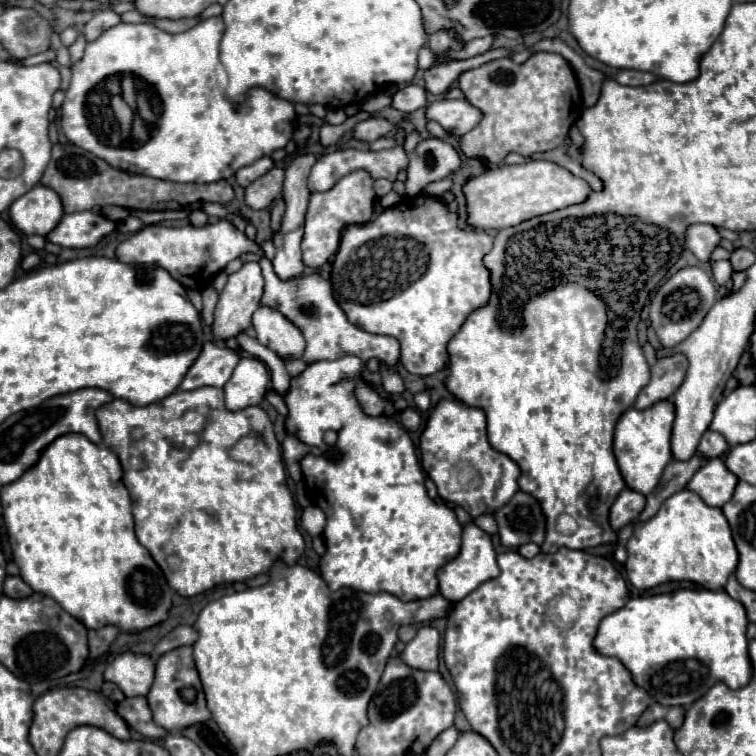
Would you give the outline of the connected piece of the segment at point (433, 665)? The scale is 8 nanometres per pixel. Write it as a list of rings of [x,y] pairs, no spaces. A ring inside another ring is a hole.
[[[421,626],[417,636],[401,652],[401,658],[411,668],[437,670],[439,646],[441,646],[441,634],[431,626]]]

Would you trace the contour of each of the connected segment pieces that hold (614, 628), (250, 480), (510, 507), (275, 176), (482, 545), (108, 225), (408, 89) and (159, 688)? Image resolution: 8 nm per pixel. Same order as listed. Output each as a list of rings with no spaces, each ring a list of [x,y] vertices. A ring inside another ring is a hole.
[[[679,590],[673,594],[631,598],[623,608],[601,620],[593,646],[599,654],[621,660],[633,682],[661,706],[689,706],[715,682],[723,682],[729,688],[743,688],[749,682],[751,660],[747,654],[745,630],[745,608],[737,600],[731,600],[727,592]]]
[[[201,386],[191,392],[173,392],[167,398],[159,400],[157,404],[147,404],[147,406],[133,406],[131,402],[125,400],[113,400],[111,404],[105,404],[97,412],[97,422],[101,430],[101,444],[111,448],[117,458],[121,460],[123,468],[123,478],[121,482],[125,484],[131,504],[133,504],[133,520],[135,520],[135,534],[137,540],[149,550],[153,560],[159,564],[159,568],[165,572],[167,584],[181,596],[197,596],[205,590],[211,590],[217,584],[225,582],[237,582],[237,580],[247,580],[257,574],[267,574],[275,562],[285,562],[287,566],[295,564],[297,558],[303,554],[303,536],[297,530],[295,522],[295,501],[286,484],[285,464],[279,454],[279,444],[273,440],[273,424],[269,416],[265,414],[263,408],[259,406],[249,406],[241,412],[231,412],[223,404],[223,390],[215,386]]]
[[[517,490],[515,496],[495,514],[499,538],[503,546],[519,548],[527,542],[543,544],[547,520],[541,504],[527,492]]]
[[[271,168],[267,174],[263,174],[259,180],[251,182],[245,188],[245,202],[249,208],[261,210],[261,208],[269,208],[271,202],[277,198],[277,194],[281,192],[283,186],[283,178],[285,178],[285,170],[283,168]]]
[[[467,524],[463,528],[463,544],[461,544],[461,552],[455,560],[447,562],[439,572],[437,572],[437,580],[439,580],[439,592],[451,600],[451,602],[459,602],[463,600],[467,594],[471,594],[479,584],[491,580],[499,576],[499,566],[495,562],[495,550],[491,544],[491,536],[487,532],[483,532],[479,526],[475,524]]]
[[[73,212],[65,214],[59,224],[45,236],[49,242],[63,248],[89,248],[95,246],[103,236],[115,230],[115,222],[95,212]]]
[[[407,84],[405,88],[399,88],[399,90],[393,94],[391,106],[393,106],[395,110],[405,112],[405,114],[427,106],[425,88],[419,88],[419,86],[415,86],[415,84]]]
[[[181,646],[163,654],[155,666],[157,666],[155,682],[147,694],[147,702],[153,712],[155,724],[159,724],[169,732],[179,732],[185,726],[211,718],[211,712],[207,710],[207,704],[205,704],[201,680],[193,662],[193,646]]]

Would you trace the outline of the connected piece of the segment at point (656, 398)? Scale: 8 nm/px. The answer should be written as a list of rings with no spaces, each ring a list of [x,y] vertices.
[[[673,354],[659,358],[651,368],[651,382],[639,392],[635,400],[637,410],[647,410],[661,400],[669,400],[675,390],[683,384],[687,374],[687,358],[683,354]]]

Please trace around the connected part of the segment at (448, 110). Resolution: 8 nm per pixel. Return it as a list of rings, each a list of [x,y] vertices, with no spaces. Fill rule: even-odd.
[[[443,98],[427,106],[427,120],[439,122],[451,136],[459,138],[481,120],[481,112],[475,106],[467,104],[467,100]]]

